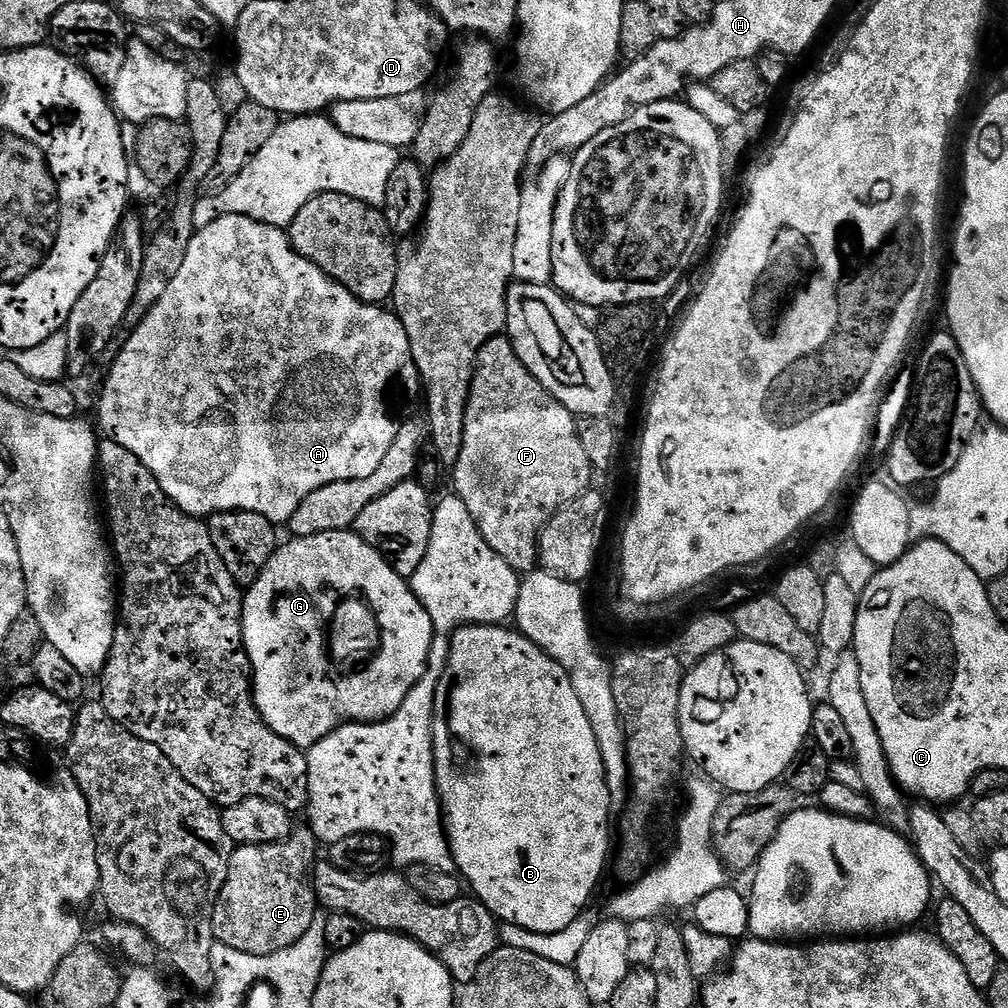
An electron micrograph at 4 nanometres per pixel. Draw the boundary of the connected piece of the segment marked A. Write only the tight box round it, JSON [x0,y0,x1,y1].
[99,216,422,526]

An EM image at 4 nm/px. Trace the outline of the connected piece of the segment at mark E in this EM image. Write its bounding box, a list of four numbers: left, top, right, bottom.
[214,827,318,956]

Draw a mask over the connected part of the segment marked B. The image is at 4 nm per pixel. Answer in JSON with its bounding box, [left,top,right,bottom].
[433,624,614,934]

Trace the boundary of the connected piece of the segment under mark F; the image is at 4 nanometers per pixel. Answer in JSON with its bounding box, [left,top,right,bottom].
[450,334,594,574]

